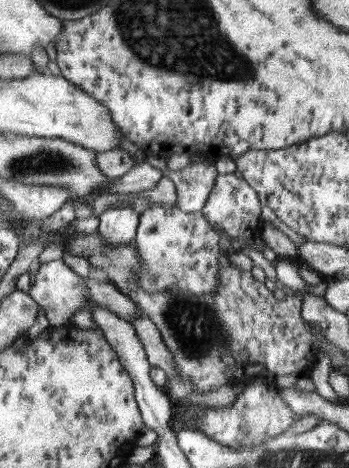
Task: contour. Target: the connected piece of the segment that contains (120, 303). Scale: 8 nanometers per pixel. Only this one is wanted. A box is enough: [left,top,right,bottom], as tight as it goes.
[28,259,142,326]

